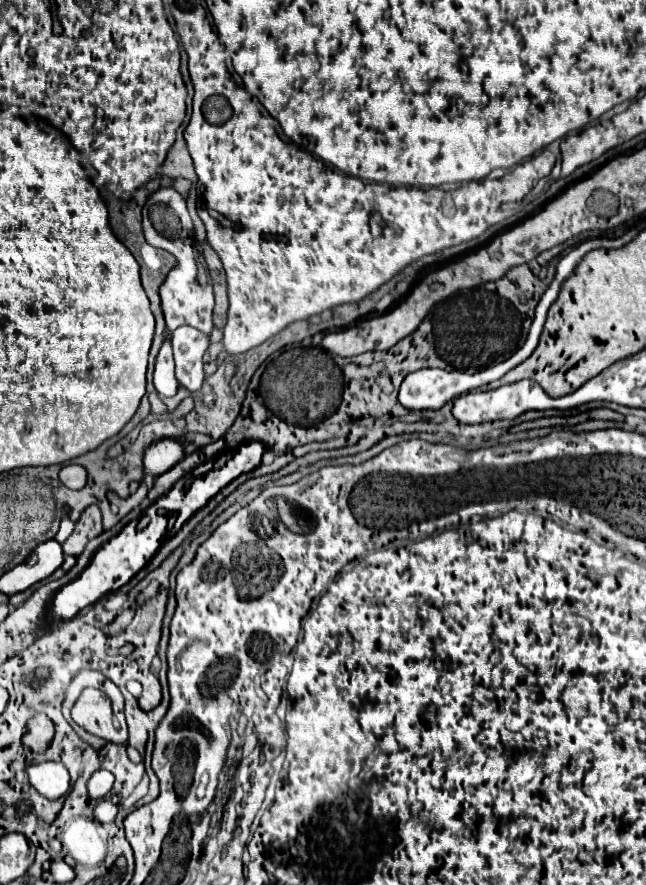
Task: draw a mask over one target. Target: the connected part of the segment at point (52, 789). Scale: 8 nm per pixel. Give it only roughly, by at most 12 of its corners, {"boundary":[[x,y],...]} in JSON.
{"boundary":[[62,762],[26,766],[30,784],[46,798],[68,792]]}

